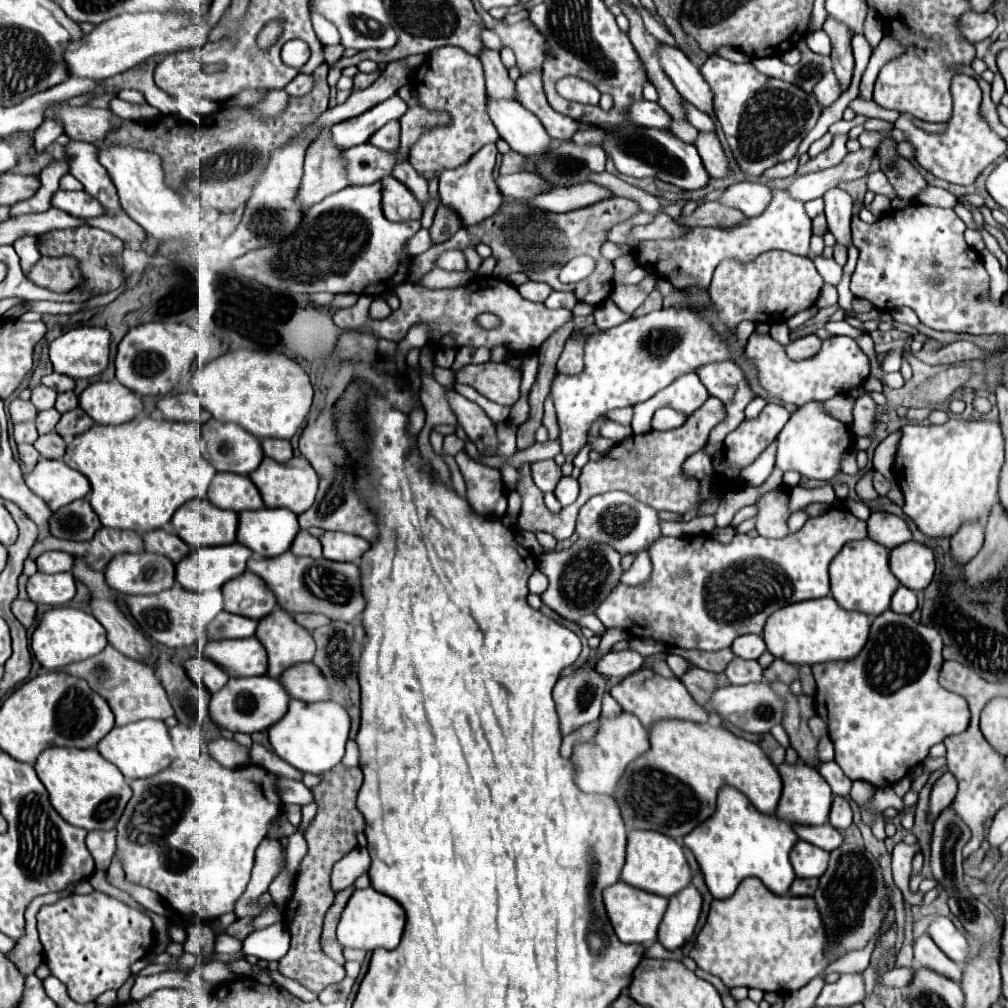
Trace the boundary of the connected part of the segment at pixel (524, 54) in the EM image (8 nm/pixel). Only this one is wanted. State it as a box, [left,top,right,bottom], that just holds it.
[494,19,546,71]

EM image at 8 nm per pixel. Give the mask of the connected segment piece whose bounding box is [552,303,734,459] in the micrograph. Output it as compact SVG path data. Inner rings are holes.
M676 303L644 317L632 317L618 327L590 335L584 355L586 369L580 375L556 375L552 383L554 409L560 427L558 441L564 457L574 457L586 445L592 423L606 417L608 411L642 403L678 377L694 373L708 363L728 359L734 361L726 339L712 329L710 321L698 309L692 309L686 303Z

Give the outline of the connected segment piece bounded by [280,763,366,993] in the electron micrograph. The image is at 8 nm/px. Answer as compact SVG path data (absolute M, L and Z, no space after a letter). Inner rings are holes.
M338 763L334 771L326 771L322 775L322 781L316 787L312 787L318 813L304 831L308 853L300 861L300 871L296 875L296 891L284 907L284 923L292 935L292 941L290 941L290 951L280 959L280 973L300 981L314 993L320 993L328 985L340 983L346 977L344 967L322 951L320 933L322 933L324 915L334 903L334 891L330 887L332 865L358 845L356 833L364 831L366 827L362 813L356 807L356 795L360 785L362 785L360 767L346 767L344 763Z

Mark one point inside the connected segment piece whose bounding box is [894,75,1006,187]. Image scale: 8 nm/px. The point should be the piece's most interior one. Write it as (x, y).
(968, 146)

